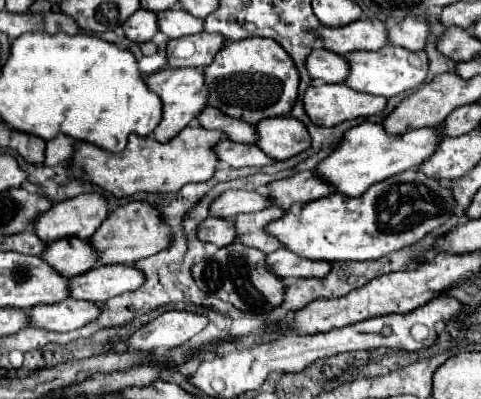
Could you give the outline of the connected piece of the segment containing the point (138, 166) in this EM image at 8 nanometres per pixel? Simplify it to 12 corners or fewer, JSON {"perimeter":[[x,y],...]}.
{"perimeter":[[220,131],[76,143],[72,175],[116,197],[178,193],[216,173]]}

